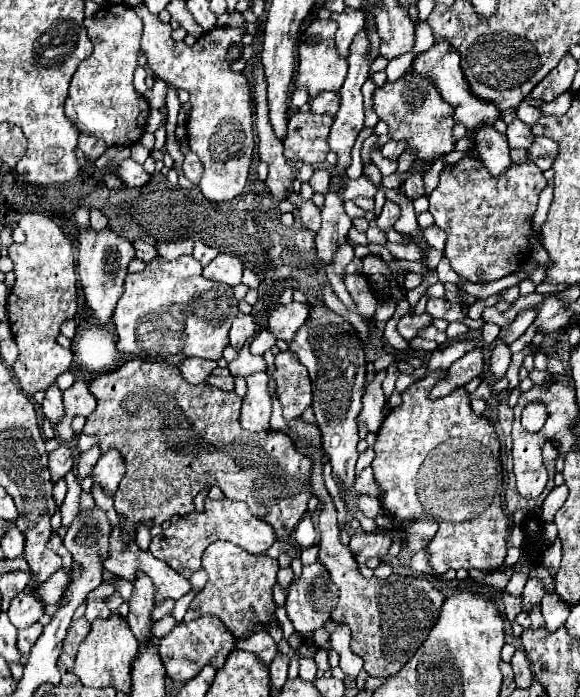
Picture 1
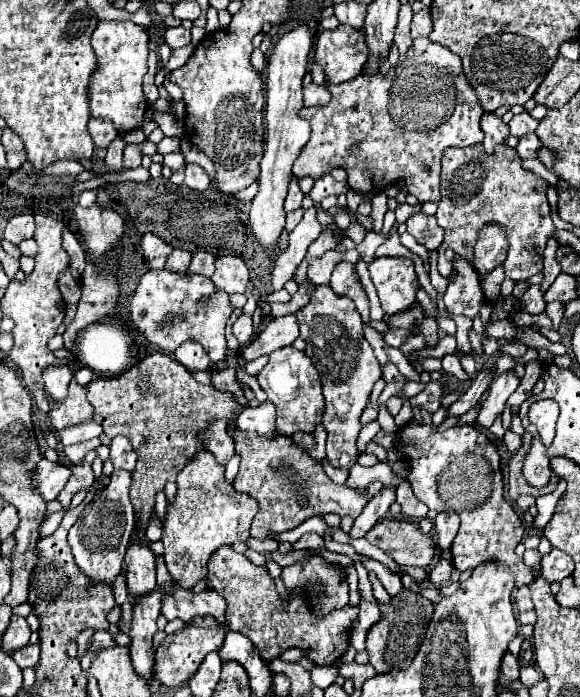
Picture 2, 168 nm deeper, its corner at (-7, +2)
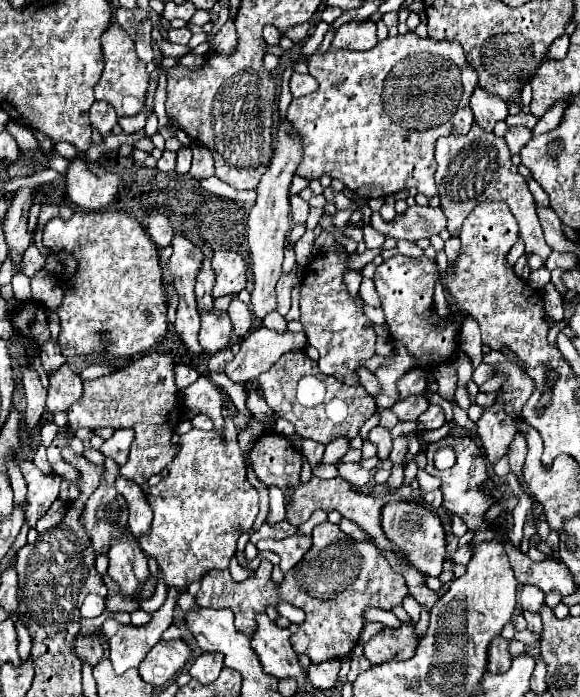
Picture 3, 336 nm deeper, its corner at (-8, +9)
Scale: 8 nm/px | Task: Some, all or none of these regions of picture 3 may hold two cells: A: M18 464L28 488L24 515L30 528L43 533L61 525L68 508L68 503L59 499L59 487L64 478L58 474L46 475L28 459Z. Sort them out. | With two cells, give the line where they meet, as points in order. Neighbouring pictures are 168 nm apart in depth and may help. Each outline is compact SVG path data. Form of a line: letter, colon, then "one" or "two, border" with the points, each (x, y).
A: two, border (58, 498), (40, 517), (35, 527)

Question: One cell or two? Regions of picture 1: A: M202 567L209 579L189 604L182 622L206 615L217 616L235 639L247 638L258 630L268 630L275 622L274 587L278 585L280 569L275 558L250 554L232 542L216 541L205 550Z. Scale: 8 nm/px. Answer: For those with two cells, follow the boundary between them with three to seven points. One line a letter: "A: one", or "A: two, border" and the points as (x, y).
A: one

